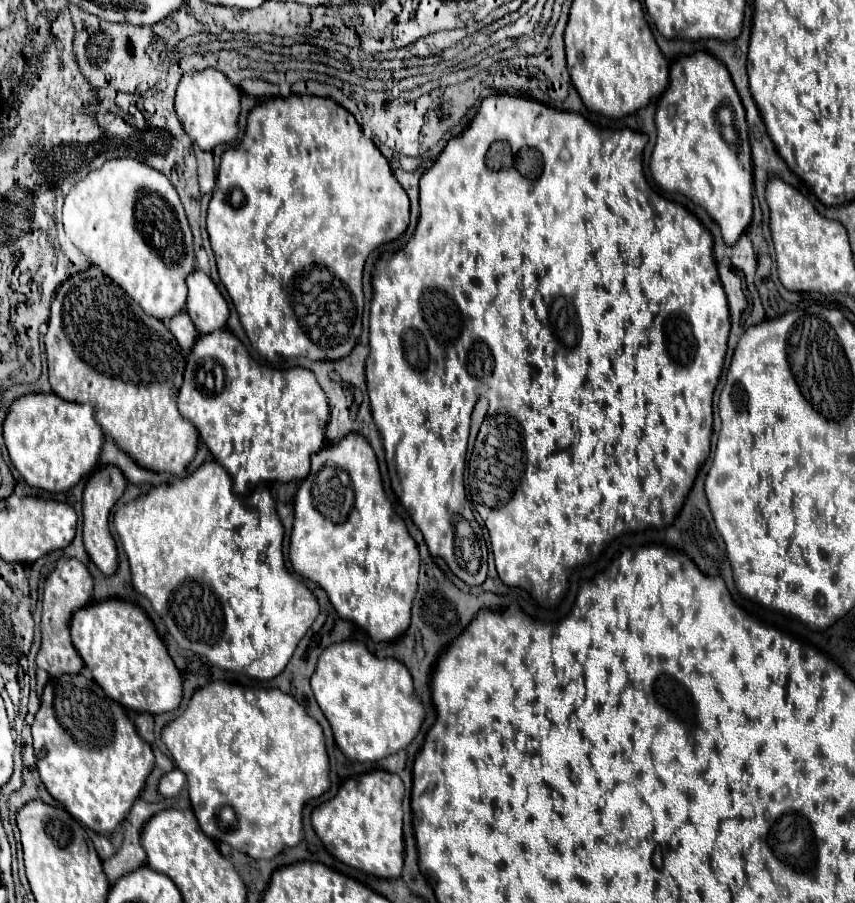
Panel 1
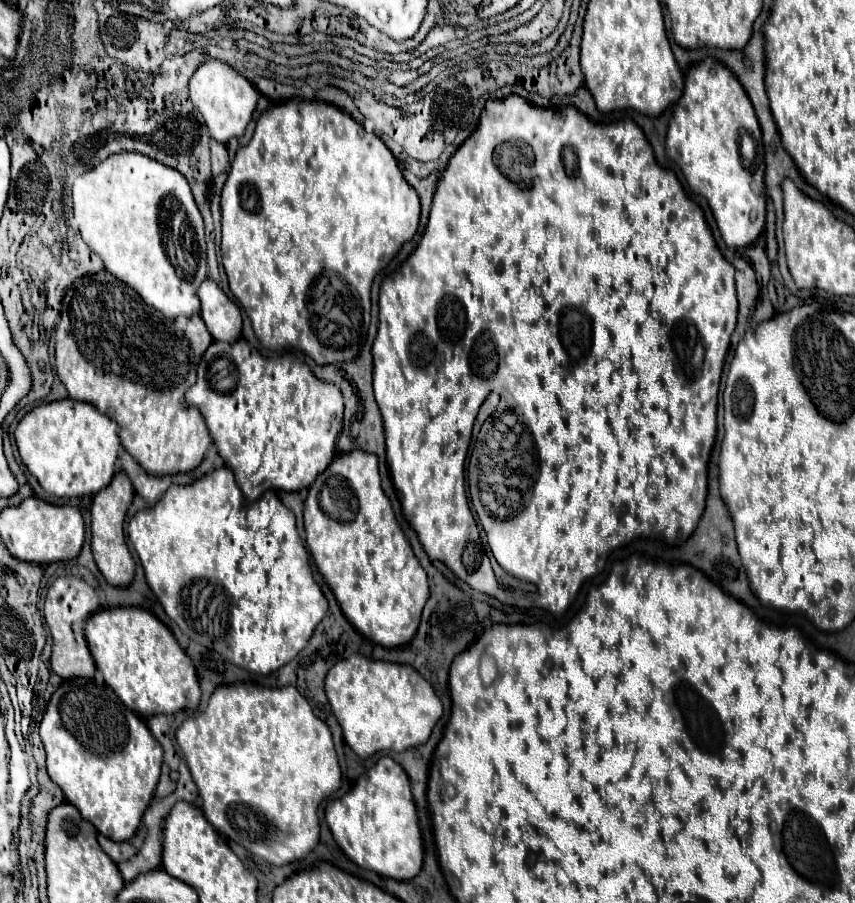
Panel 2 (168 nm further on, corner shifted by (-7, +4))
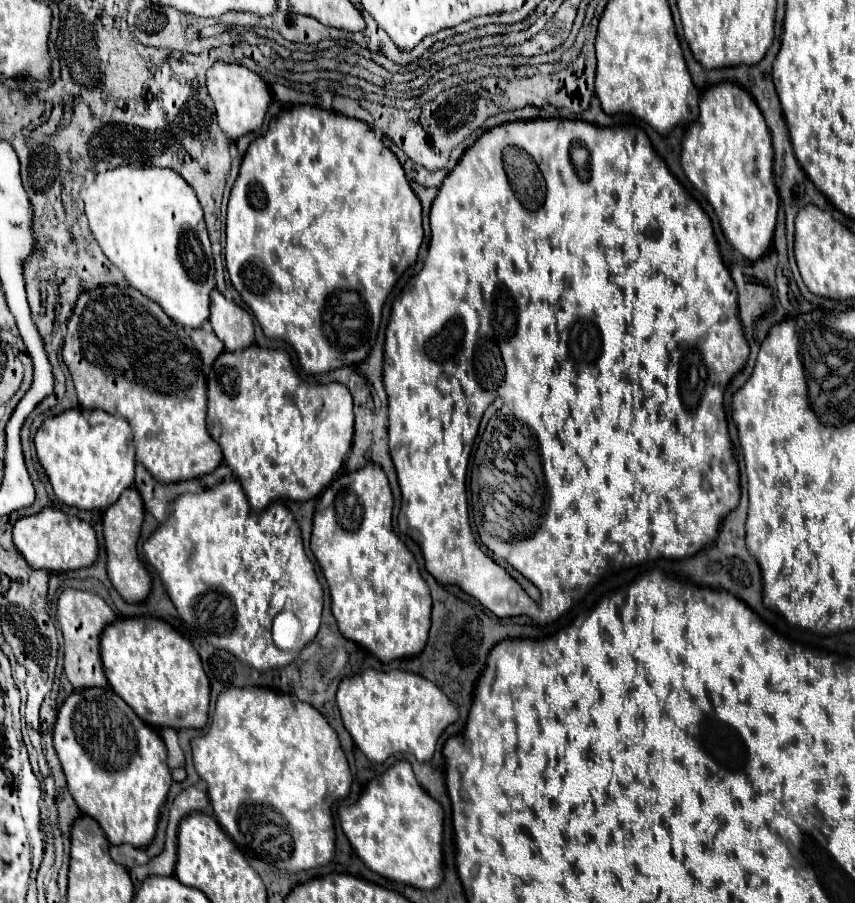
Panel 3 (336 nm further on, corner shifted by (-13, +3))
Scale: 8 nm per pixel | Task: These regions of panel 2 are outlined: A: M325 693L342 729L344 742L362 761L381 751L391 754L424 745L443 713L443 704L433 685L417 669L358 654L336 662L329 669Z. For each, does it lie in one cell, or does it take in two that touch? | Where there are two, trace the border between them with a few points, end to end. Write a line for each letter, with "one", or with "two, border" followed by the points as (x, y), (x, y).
A: one

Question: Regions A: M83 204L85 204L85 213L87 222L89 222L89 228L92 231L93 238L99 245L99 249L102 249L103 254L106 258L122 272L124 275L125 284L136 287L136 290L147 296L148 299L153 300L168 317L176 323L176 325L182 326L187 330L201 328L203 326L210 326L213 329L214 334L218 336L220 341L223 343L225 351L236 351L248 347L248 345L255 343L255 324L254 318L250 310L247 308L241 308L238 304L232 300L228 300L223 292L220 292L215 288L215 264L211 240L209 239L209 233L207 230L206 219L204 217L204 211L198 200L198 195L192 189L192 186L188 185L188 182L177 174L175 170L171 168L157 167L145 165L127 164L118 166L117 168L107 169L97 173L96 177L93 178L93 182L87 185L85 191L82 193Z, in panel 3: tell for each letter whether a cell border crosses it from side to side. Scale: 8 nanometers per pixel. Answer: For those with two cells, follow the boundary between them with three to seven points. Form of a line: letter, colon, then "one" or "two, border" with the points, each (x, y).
A: two, border (214, 287), (209, 293), (208, 323)

